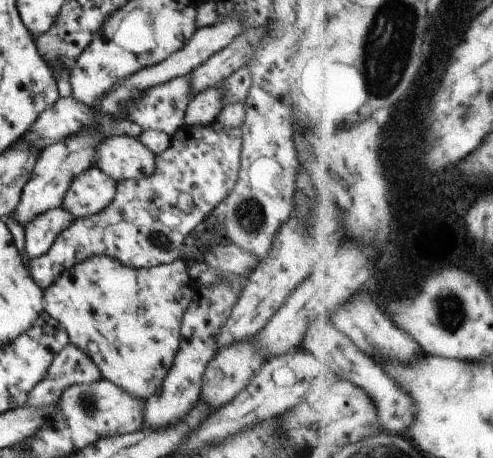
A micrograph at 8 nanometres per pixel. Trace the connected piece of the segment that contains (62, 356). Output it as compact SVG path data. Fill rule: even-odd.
M68 343L53 357L43 378L27 393L25 405L32 409L54 406L66 386L87 384L100 377L90 358Z

